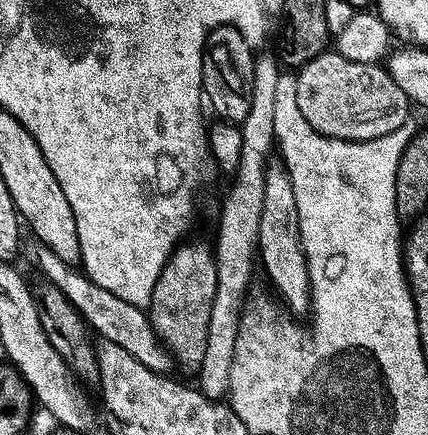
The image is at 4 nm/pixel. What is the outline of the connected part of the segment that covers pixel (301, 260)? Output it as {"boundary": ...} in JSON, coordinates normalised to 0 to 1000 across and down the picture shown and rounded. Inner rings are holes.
{"boundary":[[[638,375],[621,389],[614,503],[607,510],[603,561],[612,614],[633,639],[650,671],[666,685],[673,715],[692,729],[713,729],[729,715],[729,653],[713,572],[703,561],[696,464],[687,423],[664,375]]]}

